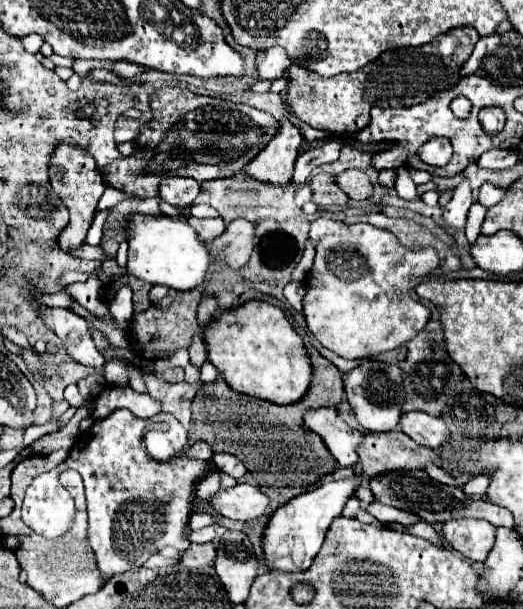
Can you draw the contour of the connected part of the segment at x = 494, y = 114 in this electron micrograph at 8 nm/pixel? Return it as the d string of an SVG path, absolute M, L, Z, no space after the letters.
M487 108L479 112L479 122L483 126L483 130L487 130L489 134L501 132L503 124L505 124L505 114L499 108Z

